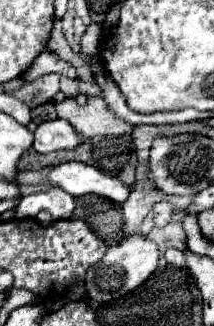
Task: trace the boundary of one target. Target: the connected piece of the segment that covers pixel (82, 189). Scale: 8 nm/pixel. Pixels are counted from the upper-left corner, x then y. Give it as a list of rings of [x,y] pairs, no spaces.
[[[71,161],[53,167],[53,171],[49,173],[49,181],[51,185],[65,189],[73,197],[99,195],[115,203],[123,203],[131,193],[131,185],[123,185],[119,177],[105,175],[97,167],[85,165],[81,161]]]

